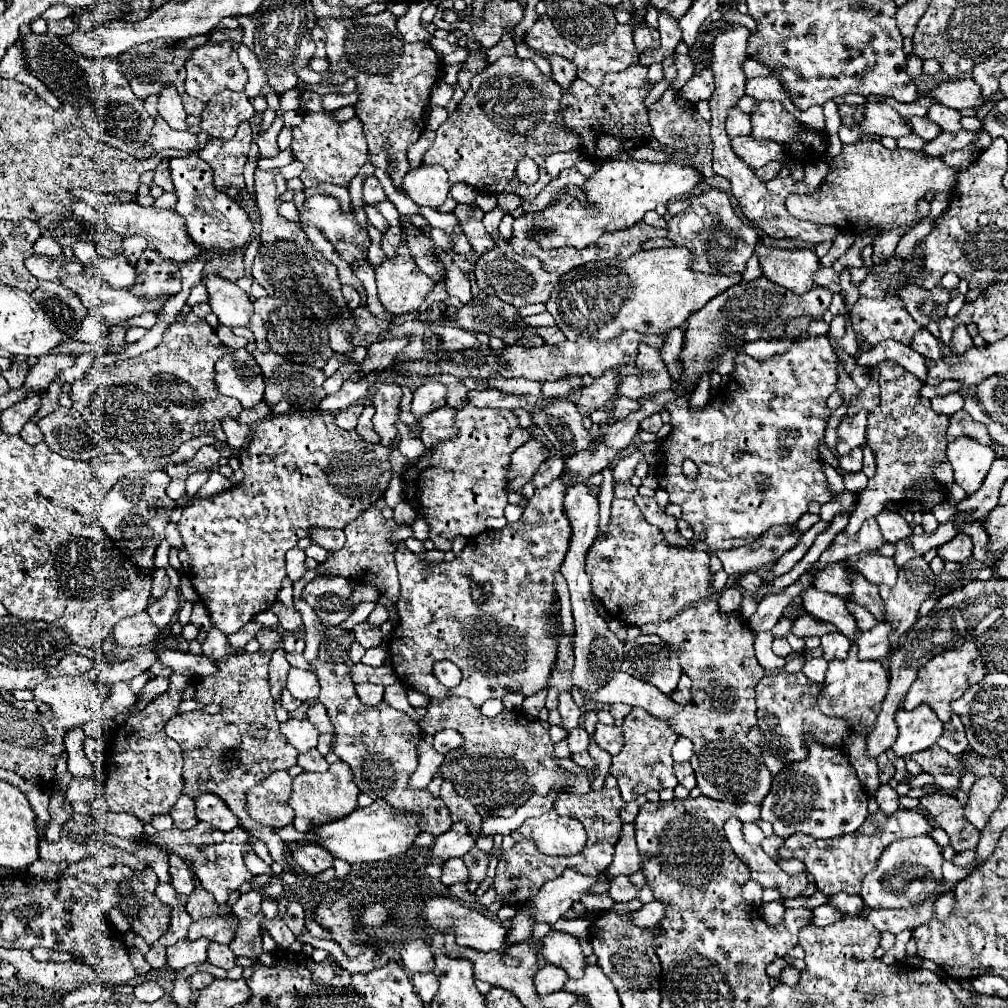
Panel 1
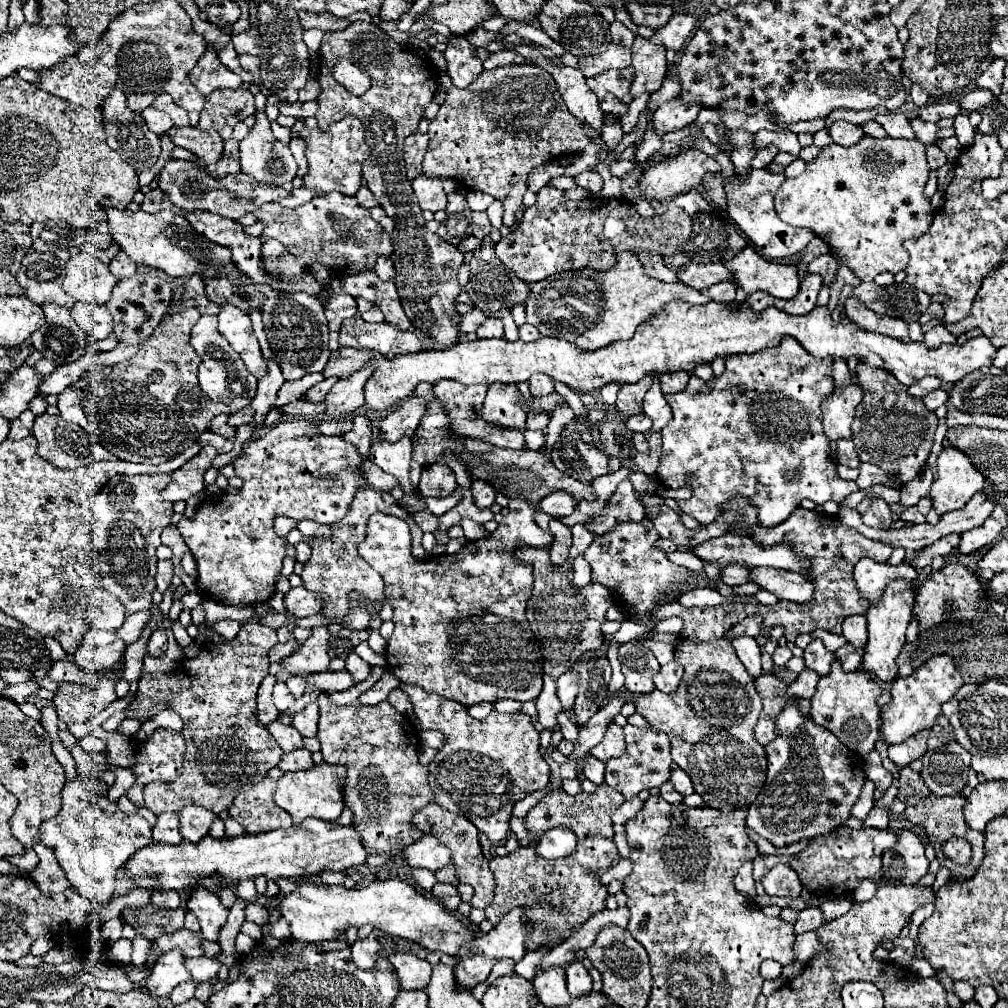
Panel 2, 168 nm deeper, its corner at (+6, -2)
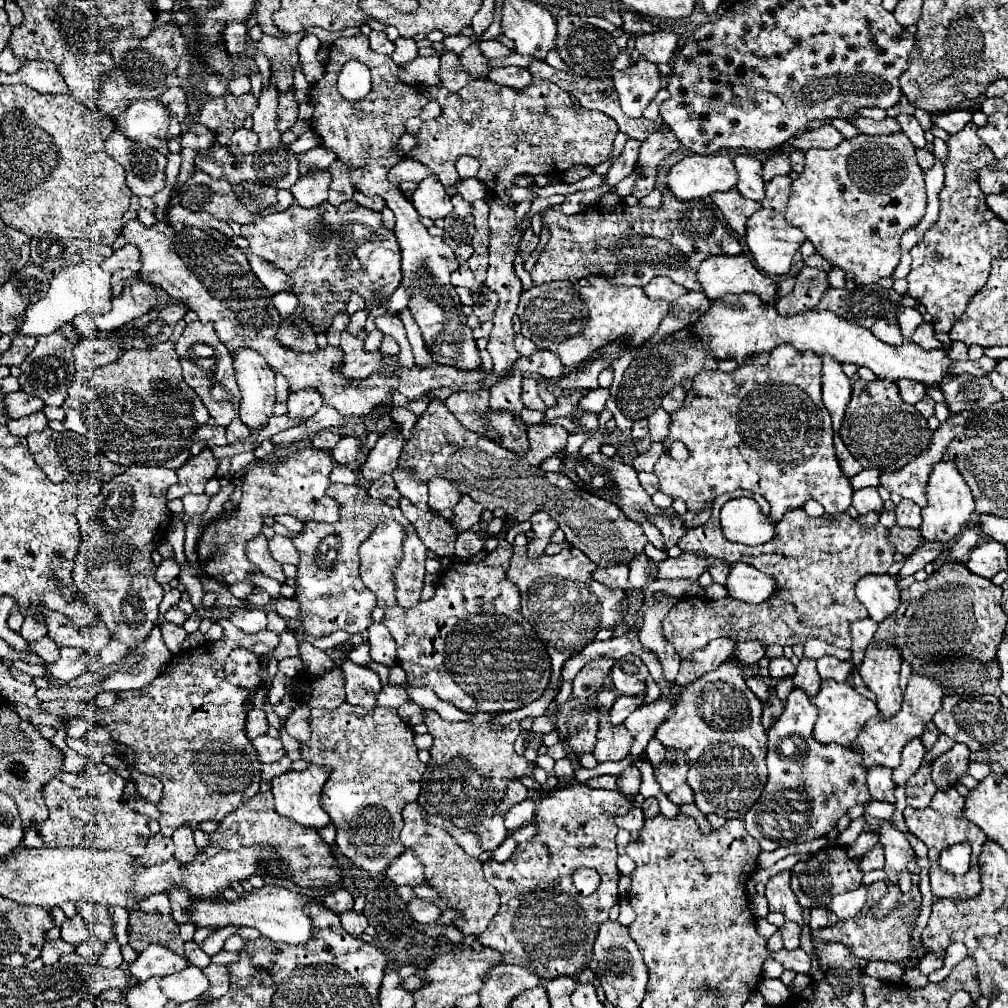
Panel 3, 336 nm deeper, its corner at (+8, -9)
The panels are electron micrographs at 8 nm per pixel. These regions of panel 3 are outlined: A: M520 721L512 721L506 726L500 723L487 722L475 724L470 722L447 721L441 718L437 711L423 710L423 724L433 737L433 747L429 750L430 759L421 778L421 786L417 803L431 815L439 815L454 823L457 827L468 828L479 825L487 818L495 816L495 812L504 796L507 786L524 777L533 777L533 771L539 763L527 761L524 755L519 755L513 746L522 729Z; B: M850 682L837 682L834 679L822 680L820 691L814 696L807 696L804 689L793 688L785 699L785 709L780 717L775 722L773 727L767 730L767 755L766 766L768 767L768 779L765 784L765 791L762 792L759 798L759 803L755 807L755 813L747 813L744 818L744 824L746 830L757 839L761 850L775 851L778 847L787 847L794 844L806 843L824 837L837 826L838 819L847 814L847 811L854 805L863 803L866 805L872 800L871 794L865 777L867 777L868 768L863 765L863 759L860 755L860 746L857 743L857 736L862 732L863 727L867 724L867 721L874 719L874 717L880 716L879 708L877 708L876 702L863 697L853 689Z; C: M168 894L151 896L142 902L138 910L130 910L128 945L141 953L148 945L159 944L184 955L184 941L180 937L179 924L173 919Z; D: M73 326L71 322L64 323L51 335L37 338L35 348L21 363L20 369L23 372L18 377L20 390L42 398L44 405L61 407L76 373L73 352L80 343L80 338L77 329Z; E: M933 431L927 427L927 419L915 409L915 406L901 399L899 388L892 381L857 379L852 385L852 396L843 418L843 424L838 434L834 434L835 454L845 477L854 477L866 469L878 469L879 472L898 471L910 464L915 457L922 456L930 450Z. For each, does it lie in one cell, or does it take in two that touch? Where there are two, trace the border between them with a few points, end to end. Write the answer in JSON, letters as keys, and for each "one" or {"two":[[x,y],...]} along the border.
{"A":"one","B":{"two":[[810,696],[809,700],[817,712],[812,736],[820,742],[842,744],[859,752]]},"C":{"two":[[139,909],[149,913],[169,914]]},"D":"one","E":{"two":[[838,434],[846,448],[864,469]]}}

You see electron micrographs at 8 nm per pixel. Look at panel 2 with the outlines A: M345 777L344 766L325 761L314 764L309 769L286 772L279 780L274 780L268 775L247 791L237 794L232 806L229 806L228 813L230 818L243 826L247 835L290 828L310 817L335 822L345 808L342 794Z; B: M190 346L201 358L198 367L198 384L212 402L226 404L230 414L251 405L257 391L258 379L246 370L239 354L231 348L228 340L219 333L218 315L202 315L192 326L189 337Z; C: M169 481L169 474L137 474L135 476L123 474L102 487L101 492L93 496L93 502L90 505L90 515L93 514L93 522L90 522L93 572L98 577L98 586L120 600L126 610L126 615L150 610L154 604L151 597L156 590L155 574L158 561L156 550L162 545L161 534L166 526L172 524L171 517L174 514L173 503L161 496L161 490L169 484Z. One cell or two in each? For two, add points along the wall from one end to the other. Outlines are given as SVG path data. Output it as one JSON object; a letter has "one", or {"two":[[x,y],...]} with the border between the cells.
{"A":{"two":[[276,780],[273,799],[289,815],[294,823]]},"B":"one","C":"one"}

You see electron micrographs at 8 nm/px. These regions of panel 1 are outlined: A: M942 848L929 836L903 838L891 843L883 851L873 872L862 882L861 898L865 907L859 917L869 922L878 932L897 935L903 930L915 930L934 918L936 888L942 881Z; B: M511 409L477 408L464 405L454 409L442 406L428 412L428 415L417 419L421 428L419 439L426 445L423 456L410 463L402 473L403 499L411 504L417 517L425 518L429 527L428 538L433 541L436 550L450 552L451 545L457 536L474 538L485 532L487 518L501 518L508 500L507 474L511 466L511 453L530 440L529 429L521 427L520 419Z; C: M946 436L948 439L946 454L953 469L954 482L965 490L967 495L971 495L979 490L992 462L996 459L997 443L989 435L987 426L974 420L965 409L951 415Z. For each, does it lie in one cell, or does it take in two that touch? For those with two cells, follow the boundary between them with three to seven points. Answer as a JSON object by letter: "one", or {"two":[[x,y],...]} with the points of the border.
{"A":{"two":[[935,897],[908,908],[872,908],[865,906]]},"B":{"two":[[456,409],[453,421],[453,428],[456,434],[451,438],[426,445]]},"C":{"two":[[948,441],[963,435],[974,438],[980,443],[990,443],[993,441]]}}

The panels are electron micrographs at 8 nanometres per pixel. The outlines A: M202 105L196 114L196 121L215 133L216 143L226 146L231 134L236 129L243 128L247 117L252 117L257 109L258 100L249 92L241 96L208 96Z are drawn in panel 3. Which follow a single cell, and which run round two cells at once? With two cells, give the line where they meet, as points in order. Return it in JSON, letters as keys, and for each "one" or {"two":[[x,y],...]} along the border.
{"A":"one"}

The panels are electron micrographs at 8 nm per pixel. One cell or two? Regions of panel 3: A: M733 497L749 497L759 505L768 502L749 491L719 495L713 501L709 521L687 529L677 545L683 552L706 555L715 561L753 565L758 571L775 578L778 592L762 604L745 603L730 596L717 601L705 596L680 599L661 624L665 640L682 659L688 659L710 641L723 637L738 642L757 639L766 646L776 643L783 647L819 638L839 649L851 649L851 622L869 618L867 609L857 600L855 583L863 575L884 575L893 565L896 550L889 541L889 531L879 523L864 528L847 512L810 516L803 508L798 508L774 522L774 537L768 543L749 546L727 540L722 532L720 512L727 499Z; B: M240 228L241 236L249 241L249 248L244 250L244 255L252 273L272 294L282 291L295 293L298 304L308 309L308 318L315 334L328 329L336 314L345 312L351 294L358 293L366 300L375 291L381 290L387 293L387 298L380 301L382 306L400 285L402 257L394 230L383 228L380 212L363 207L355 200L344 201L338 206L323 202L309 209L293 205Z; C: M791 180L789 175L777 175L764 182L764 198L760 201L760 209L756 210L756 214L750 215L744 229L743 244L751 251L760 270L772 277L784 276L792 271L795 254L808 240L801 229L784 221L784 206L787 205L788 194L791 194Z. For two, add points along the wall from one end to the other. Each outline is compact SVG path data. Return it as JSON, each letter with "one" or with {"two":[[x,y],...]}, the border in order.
{"A":"one","B":{"two":[[247,251],[278,266],[289,277],[292,291]]},"C":"one"}

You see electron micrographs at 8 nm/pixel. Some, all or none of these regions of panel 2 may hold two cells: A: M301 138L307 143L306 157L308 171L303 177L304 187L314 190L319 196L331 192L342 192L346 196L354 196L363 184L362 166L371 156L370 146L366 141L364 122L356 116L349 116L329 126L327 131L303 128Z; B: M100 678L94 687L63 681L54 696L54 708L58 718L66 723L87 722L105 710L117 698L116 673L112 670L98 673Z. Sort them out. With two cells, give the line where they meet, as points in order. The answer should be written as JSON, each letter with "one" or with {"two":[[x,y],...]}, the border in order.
{"A":"one","B":"one"}

